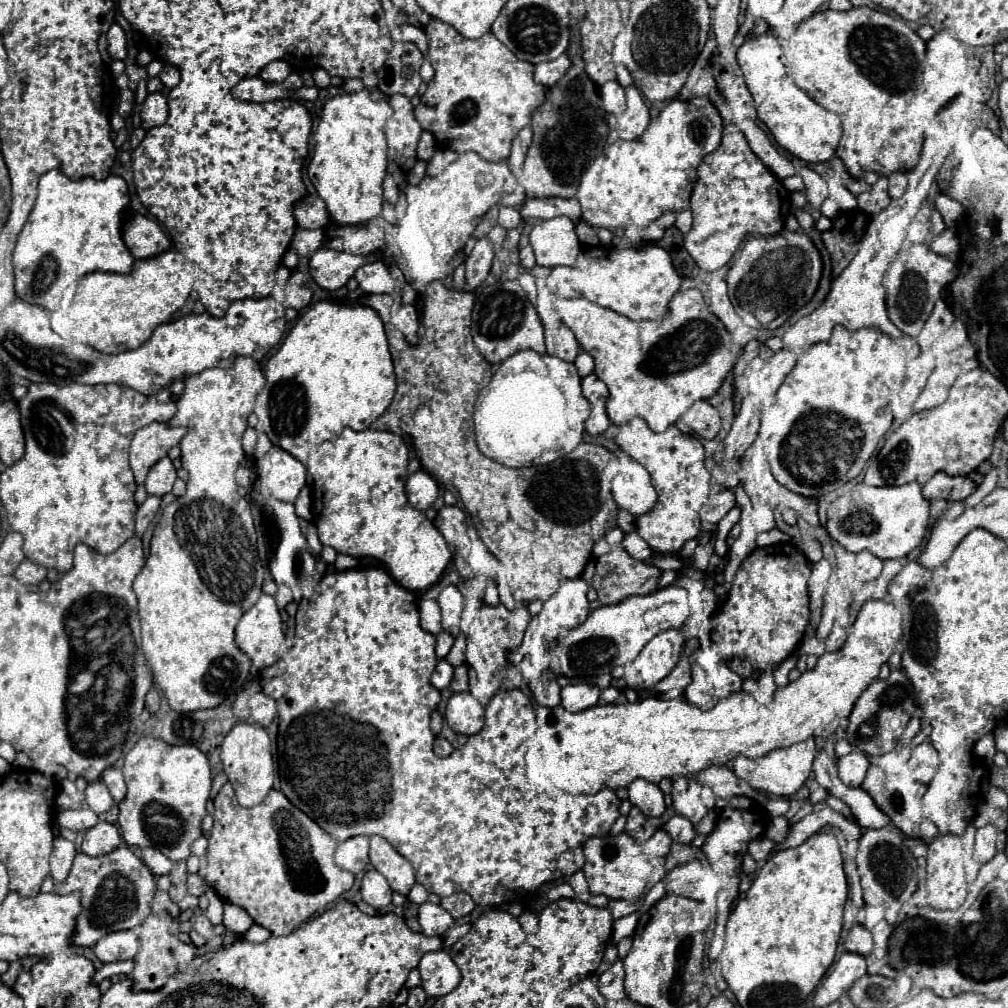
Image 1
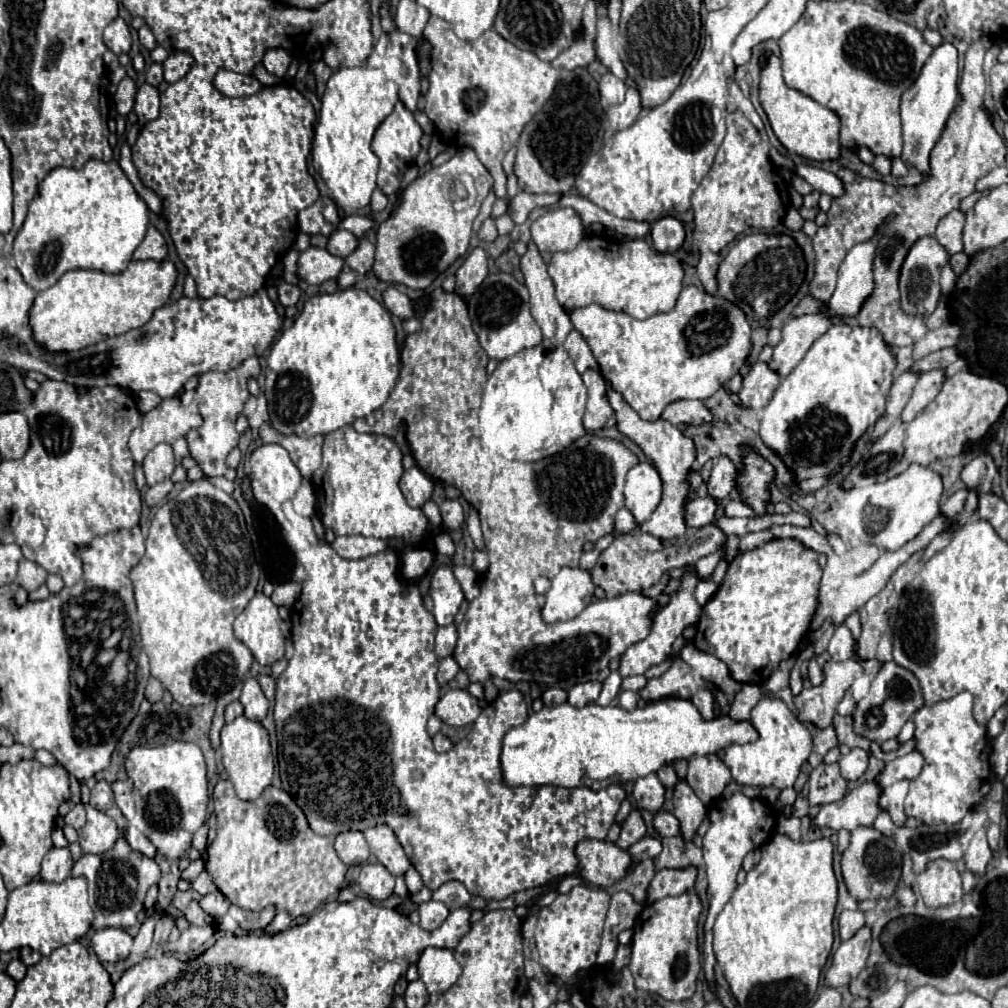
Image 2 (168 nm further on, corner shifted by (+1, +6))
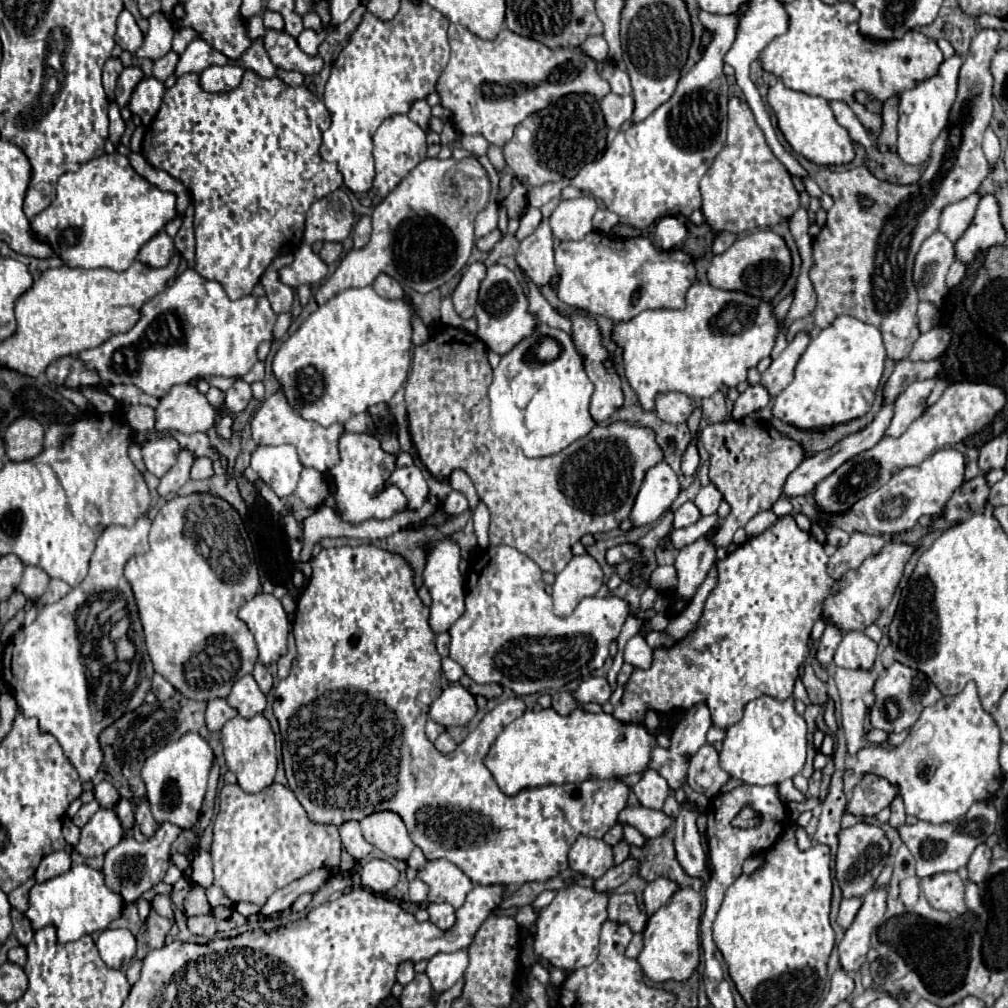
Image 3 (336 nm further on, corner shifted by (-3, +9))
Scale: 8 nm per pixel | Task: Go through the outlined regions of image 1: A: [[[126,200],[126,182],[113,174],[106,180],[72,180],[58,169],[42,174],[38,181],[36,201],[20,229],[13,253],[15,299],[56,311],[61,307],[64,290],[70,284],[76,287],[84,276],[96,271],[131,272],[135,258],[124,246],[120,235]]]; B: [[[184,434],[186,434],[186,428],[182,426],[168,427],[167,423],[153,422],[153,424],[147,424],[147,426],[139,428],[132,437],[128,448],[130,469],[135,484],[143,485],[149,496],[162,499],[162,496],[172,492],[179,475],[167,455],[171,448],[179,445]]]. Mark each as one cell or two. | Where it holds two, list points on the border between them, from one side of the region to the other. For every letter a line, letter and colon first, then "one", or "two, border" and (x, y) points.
A: one
B: two, border (166, 457), (162, 457), (149, 470), (143, 484)

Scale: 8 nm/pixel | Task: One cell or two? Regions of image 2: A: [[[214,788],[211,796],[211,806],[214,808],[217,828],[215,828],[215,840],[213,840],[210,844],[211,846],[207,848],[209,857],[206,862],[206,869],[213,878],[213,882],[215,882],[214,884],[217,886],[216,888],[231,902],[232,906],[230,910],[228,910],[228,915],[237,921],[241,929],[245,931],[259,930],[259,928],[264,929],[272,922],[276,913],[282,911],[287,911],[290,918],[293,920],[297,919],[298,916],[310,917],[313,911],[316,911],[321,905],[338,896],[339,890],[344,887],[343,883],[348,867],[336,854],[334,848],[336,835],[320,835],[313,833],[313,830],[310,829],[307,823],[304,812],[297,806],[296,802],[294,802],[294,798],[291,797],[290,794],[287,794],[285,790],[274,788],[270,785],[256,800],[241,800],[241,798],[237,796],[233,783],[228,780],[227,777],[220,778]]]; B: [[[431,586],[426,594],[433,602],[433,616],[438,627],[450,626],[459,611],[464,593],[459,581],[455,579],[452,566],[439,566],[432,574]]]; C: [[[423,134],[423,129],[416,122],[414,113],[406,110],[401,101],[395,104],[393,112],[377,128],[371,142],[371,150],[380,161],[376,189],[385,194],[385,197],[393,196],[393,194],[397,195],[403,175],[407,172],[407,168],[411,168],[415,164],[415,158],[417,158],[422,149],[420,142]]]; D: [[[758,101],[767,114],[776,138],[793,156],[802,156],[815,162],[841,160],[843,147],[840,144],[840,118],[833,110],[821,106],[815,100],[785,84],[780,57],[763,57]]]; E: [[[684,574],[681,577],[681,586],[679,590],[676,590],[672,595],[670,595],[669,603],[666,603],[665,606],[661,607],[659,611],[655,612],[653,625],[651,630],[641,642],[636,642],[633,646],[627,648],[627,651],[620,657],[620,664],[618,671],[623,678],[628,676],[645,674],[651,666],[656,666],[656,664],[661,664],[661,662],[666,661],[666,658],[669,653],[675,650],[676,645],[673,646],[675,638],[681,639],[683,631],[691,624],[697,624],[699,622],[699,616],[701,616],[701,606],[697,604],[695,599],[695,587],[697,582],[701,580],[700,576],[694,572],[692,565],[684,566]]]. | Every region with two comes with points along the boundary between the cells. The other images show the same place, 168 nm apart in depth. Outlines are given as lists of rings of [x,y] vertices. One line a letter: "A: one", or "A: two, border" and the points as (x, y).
A: two, border (232, 905), (234, 904), (243, 909), (262, 910), (271, 904), (279, 911)
B: one
C: one
D: one
E: one

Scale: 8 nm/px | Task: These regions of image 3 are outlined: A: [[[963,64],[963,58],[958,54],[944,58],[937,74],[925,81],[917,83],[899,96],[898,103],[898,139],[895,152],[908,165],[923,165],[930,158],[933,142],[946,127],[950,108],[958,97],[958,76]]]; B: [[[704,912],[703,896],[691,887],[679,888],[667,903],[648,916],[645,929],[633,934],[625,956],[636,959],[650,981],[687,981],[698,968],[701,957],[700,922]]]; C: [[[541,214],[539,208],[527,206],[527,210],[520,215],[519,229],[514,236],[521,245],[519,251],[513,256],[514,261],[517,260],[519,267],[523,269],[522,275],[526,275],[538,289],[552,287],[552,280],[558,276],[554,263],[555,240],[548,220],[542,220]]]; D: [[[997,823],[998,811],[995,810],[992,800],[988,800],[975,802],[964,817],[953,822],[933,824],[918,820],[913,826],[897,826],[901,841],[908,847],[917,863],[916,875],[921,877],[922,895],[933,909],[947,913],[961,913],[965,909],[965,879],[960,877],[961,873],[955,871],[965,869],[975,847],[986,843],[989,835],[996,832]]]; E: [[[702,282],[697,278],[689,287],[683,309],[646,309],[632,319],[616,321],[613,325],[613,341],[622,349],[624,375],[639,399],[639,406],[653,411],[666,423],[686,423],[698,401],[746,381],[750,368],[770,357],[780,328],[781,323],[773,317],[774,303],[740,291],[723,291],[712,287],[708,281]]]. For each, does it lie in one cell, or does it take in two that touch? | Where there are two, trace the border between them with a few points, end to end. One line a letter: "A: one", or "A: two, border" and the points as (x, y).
A: one
B: two, border (642, 932), (642, 947), (636, 958)
C: two, border (542, 220), (532, 232), (519, 241)
D: two, border (954, 871), (944, 870), (921, 878)
E: two, border (697, 401), (683, 392), (662, 392), (655, 399), (654, 412)

